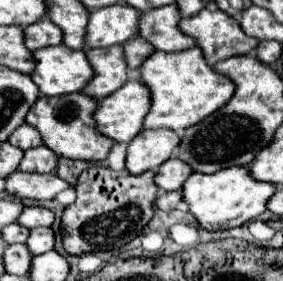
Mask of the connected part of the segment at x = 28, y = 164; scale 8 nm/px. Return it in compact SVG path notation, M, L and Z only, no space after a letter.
M42 144L42 146L30 148L30 150L24 152L24 158L22 158L22 164L18 164L18 170L40 172L40 174L42 172L54 172L56 170L56 160L58 160L58 156Z

